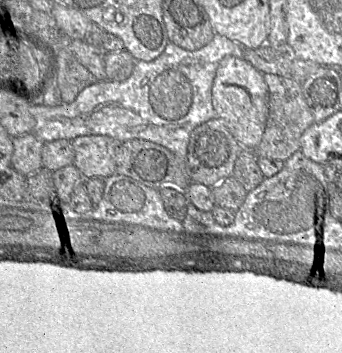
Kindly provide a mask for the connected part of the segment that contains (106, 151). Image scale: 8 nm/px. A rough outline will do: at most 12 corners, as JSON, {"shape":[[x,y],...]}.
{"shape":[[105,135],[71,140],[84,179],[115,173],[119,144]]}

